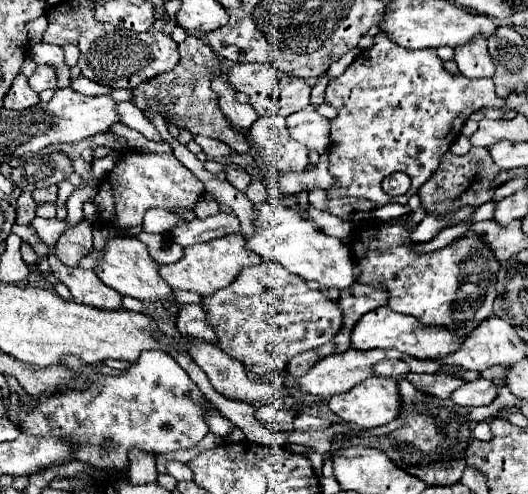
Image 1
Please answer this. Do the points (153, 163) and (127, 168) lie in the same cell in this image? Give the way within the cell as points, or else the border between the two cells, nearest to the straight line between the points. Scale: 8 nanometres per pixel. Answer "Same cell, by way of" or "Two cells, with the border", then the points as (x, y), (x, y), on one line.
Same cell, by way of (138, 162)

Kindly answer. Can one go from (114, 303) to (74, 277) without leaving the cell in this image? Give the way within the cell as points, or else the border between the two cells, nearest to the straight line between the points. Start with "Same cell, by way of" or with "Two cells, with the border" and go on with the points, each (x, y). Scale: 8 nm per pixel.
Same cell, by way of (95, 287)

